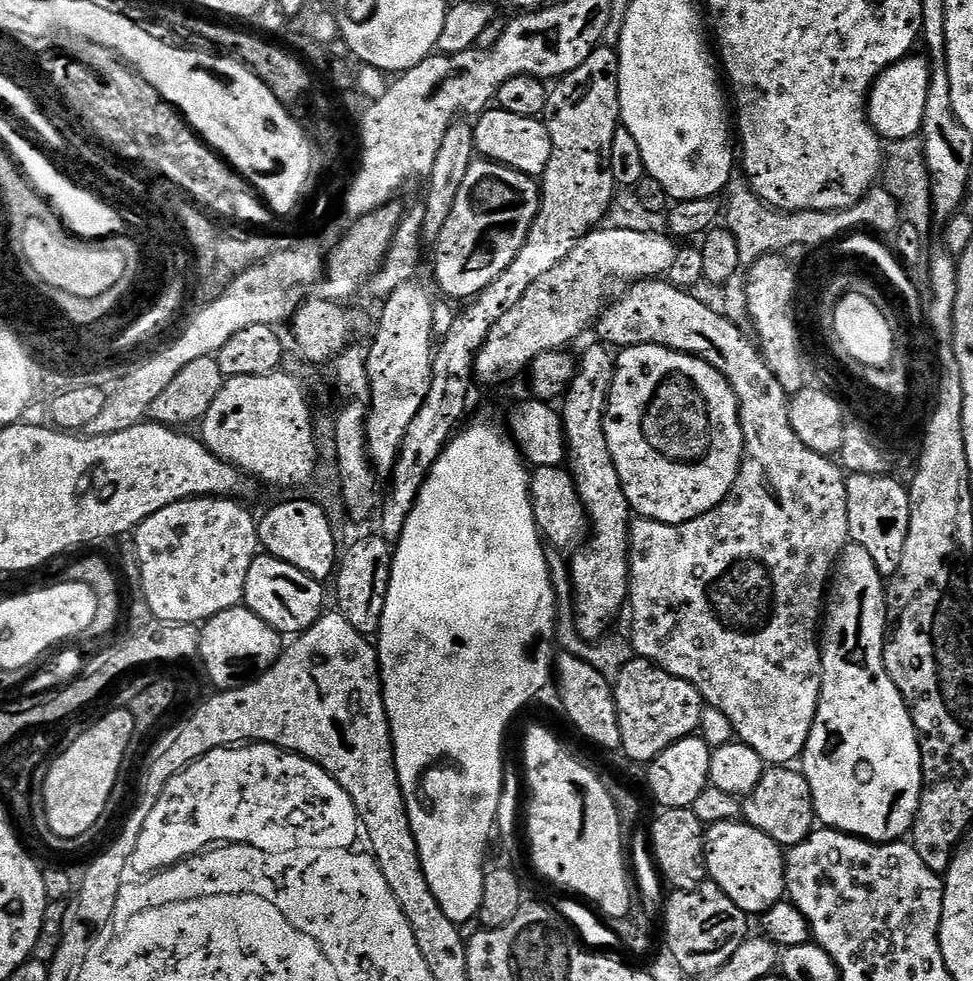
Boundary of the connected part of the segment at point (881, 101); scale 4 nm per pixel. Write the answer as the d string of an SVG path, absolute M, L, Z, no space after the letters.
M917 54L909 55L897 64L891 64L876 78L868 97L868 120L885 141L893 141L921 135L926 114L926 96L930 90L929 61Z

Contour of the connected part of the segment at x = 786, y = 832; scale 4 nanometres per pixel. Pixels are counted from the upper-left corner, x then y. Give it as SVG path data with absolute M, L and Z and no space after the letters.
M792 766L769 767L754 786L749 796L742 800L742 819L745 824L754 826L754 830L762 830L766 838L770 838L781 848L787 850L802 842L814 831L818 821L814 802L810 794L810 782L806 782L803 771Z

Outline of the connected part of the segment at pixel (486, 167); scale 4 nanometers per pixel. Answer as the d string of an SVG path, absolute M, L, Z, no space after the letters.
M477 158L472 161L469 172L458 190L458 198L454 202L454 210L450 210L450 218L446 218L446 226L442 226L442 234L434 241L436 248L436 284L452 300L468 302L477 296L498 274L518 258L518 250L526 242L526 234L530 234L530 226L534 226L534 218L540 212L540 194L542 188L533 177L522 174L518 170L508 168L505 164L495 164L492 160Z

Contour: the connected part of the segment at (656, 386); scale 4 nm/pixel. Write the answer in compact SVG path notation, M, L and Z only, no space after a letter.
M643 344L633 348L619 349L615 357L616 373L612 379L612 389L608 395L608 409L604 415L606 430L606 446L610 446L610 458L614 458L614 466L618 470L618 478L622 482L622 490L628 499L628 507L637 517L646 520L657 520L667 524L681 524L687 520L706 514L714 506L718 506L728 496L729 490L740 473L740 463L744 457L744 435L740 425L740 403L726 378L714 366L710 366L698 356L688 356L685 352L676 352L672 348L663 348L657 344Z

